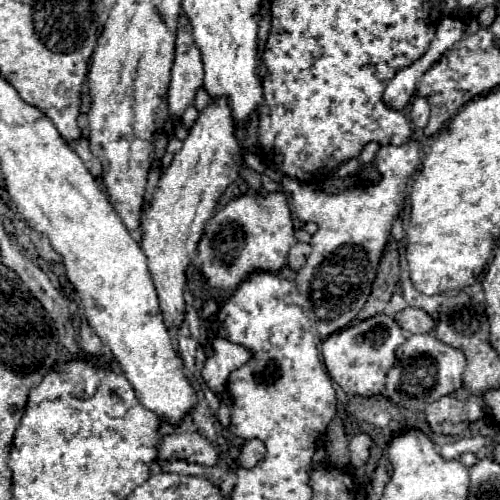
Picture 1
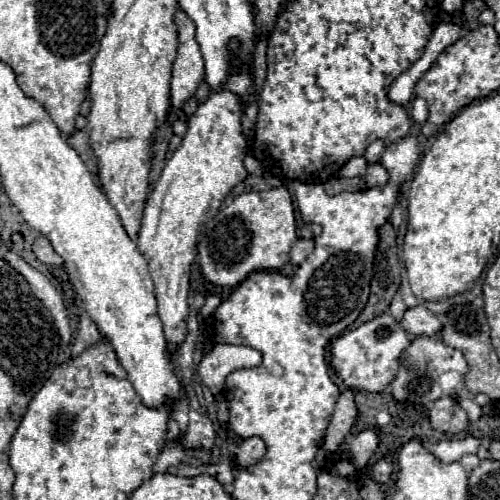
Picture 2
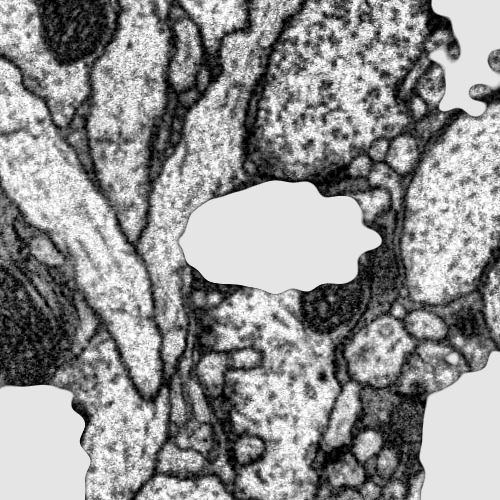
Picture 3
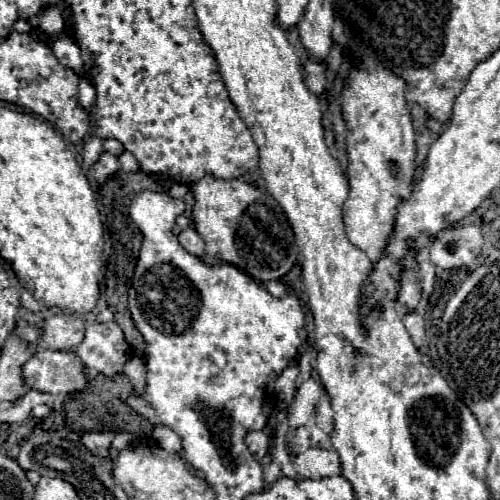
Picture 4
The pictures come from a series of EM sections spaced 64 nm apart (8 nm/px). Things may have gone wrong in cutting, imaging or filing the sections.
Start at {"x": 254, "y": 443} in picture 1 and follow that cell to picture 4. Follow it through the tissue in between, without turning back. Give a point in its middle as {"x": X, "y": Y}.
{"x": 256, "y": 441}

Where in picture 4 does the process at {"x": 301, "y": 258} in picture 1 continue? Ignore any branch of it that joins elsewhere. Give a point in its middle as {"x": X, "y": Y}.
{"x": 190, "y": 241}

